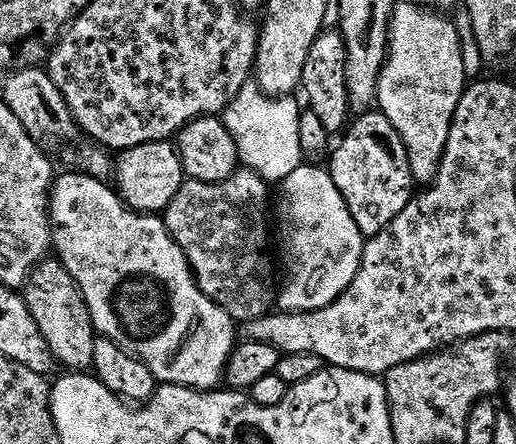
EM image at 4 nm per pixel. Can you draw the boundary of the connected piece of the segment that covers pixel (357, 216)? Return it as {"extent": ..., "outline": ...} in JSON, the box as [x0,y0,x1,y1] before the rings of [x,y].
{"extent":[329,112,413,236],"outline":[[[381,112],[358,115],[346,127],[342,138],[343,143],[334,147],[329,158],[331,179],[337,184],[359,231],[364,236],[380,234],[401,216],[413,197],[413,179],[405,144],[397,128]]]}

